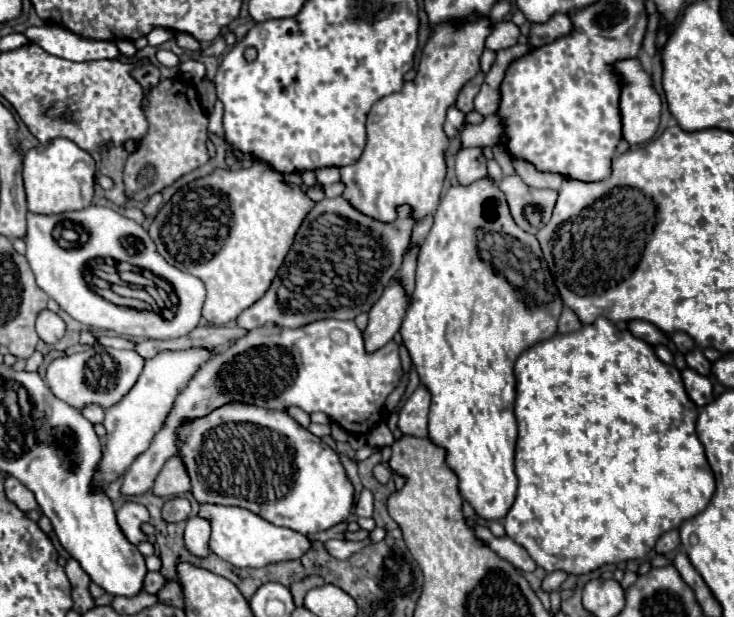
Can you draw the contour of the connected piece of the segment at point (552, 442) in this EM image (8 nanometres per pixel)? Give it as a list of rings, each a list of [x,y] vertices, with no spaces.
[[[598,318],[594,324],[582,326],[574,334],[556,334],[550,340],[544,340],[530,350],[526,350],[514,366],[516,374],[516,404],[514,414],[518,420],[518,442],[516,442],[516,476],[518,476],[518,494],[504,518],[506,536],[516,544],[524,546],[530,558],[544,568],[546,572],[564,570],[568,574],[580,576],[592,570],[602,568],[604,564],[618,564],[626,560],[644,558],[656,544],[656,540],[668,532],[678,528],[684,520],[694,518],[708,506],[714,494],[714,474],[706,462],[704,448],[696,436],[696,418],[698,406],[688,398],[682,374],[676,366],[666,366],[656,354],[654,348],[644,340],[636,338],[632,332],[618,330],[608,318]]]

